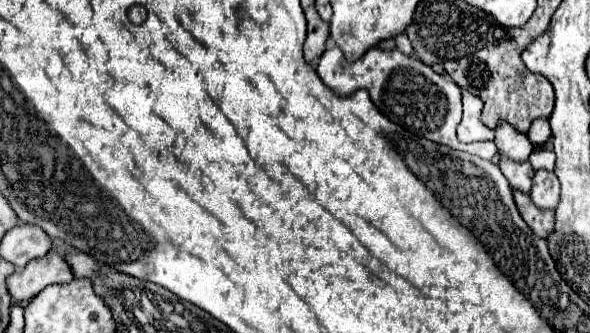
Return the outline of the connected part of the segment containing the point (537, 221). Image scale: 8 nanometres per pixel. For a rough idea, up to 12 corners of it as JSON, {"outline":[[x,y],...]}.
{"outline":[[514,190],[524,222],[540,238],[548,238],[554,212],[538,210],[530,196]]}

